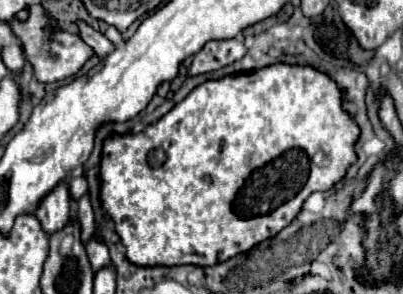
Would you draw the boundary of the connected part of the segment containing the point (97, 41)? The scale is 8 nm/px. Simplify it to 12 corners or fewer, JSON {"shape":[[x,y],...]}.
{"shape":[[77,20],[79,36],[95,50],[107,56],[113,44],[89,24]]}

